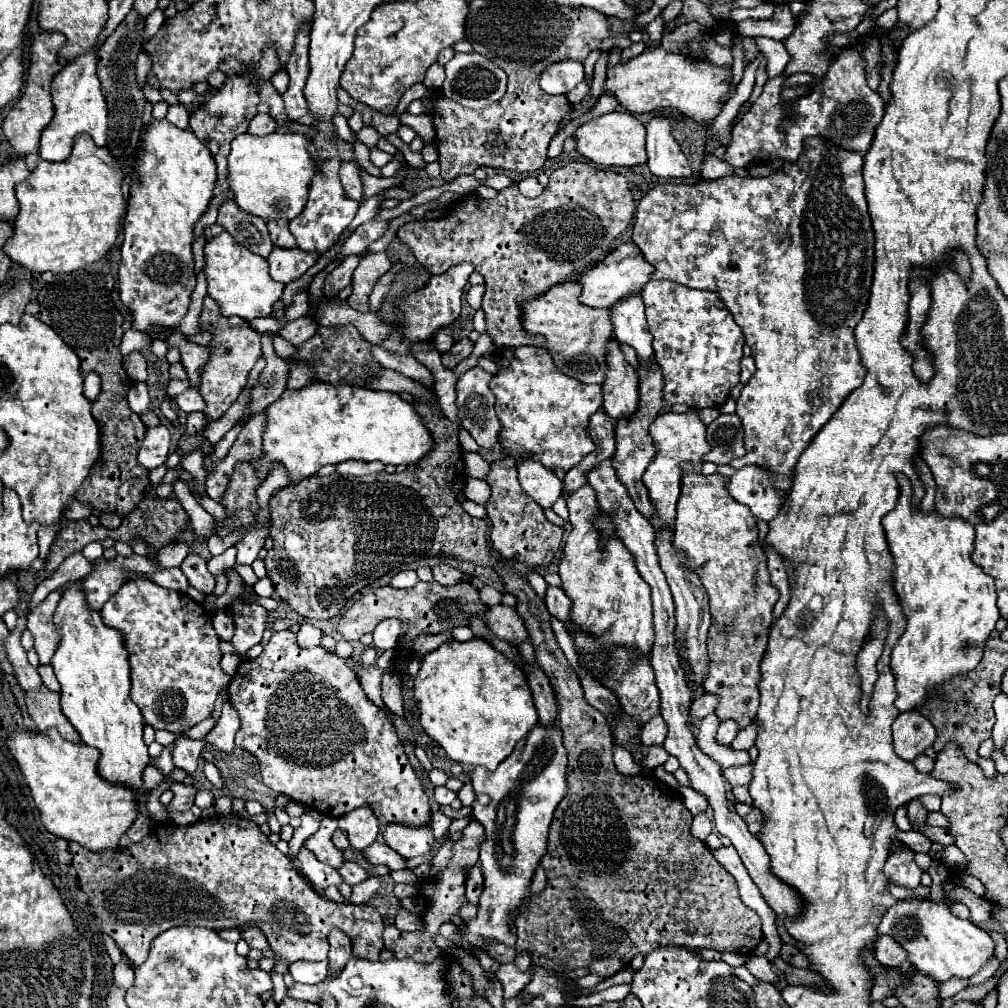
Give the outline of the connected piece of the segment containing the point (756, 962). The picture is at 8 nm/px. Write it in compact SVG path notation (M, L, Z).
M755 955L751 957L745 967L751 971L753 977L757 977L759 981L769 981L769 983L777 983L779 981L779 975L771 969L771 963L767 961L767 957L763 955Z

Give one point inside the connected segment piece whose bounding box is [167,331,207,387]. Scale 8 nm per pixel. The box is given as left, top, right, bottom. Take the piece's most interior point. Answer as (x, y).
(194, 356)

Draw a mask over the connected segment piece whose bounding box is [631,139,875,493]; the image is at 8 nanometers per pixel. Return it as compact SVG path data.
M807 139L807 145L803 147L803 155L795 163L783 163L783 167L769 177L721 177L715 181L699 181L693 185L657 185L653 187L637 205L635 223L633 223L633 243L643 253L643 259L655 267L651 273L651 279L669 279L693 289L707 289L715 291L727 305L727 309L733 313L735 323L741 327L747 345L751 347L751 355L755 359L755 375L749 379L749 383L743 387L739 399L737 399L737 415L743 423L743 443L745 443L745 455L741 459L733 459L729 465L735 469L741 469L745 465L757 465L761 469L771 471L771 485L777 491L787 493L793 485L793 473L795 463L799 455L807 449L807 445L813 441L813 437L821 431L821 427L831 419L831 415L841 407L841 403L847 399L851 391L855 391L863 379L865 379L865 367L861 363L861 355L855 345L853 329L861 321L863 311L869 301L869 287L873 277L873 227L867 211L867 199L865 199L865 187L863 187L863 157L855 155L853 151L843 151L843 147L831 147L831 143L823 143L823 139Z

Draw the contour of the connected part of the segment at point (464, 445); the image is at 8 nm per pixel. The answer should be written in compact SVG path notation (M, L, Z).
M461 428L458 433L458 440L461 446L461 449L464 453L467 452L478 452L479 446L476 441L471 437L467 430Z

